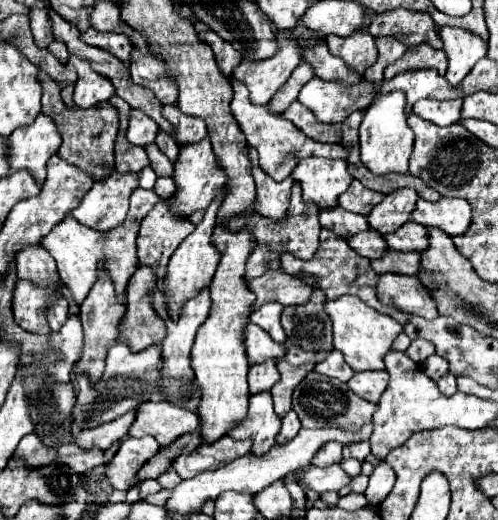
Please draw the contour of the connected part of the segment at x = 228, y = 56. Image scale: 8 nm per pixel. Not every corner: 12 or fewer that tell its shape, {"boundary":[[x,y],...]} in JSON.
{"boundary":[[211,29],[199,33],[217,59],[219,71],[231,77],[241,63],[239,51],[233,49]]}

